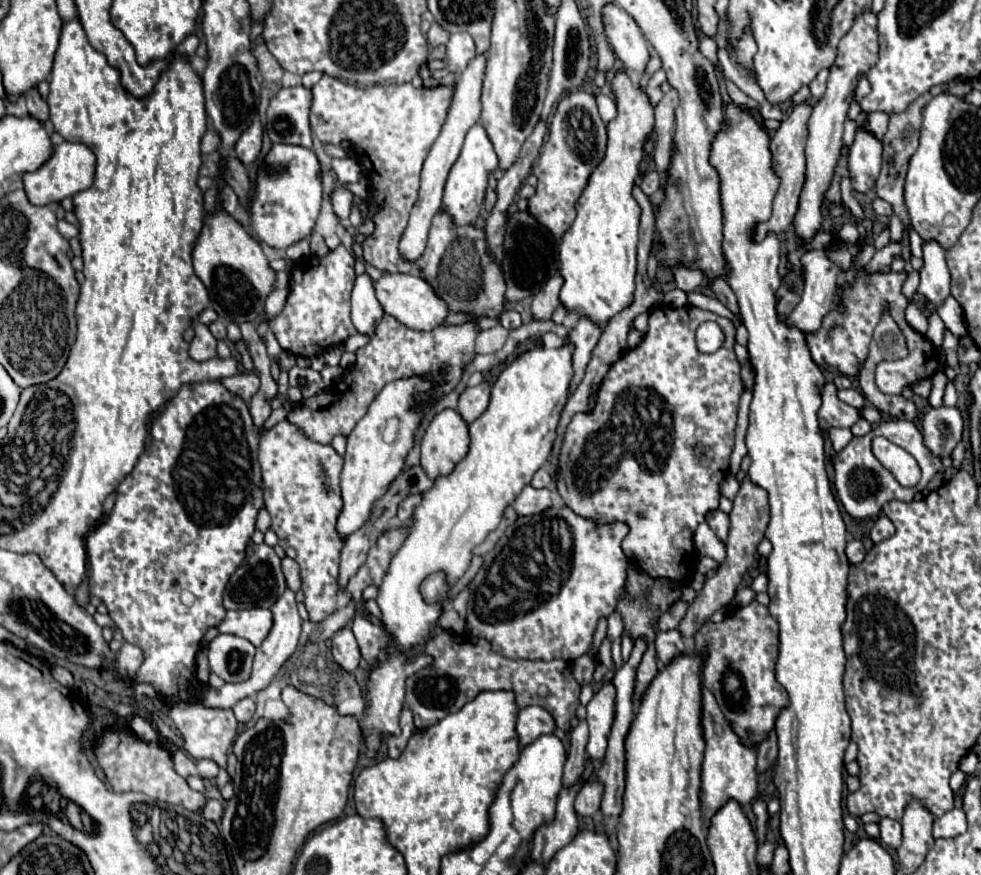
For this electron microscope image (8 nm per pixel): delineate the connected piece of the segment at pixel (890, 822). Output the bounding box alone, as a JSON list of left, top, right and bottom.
[879,819,901,849]

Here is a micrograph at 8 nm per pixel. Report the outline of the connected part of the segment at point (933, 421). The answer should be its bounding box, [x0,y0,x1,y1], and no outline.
[923,407,963,457]

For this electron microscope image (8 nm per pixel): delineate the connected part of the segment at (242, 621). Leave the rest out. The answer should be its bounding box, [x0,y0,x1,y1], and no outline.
[217,607,273,647]

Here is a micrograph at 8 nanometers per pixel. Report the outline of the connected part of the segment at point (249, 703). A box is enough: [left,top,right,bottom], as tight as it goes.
[233,699,255,723]

